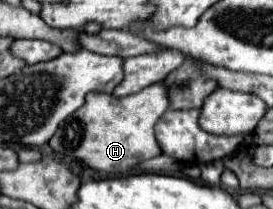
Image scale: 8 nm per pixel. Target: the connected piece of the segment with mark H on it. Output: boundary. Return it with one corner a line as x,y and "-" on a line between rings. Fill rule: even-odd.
160,83
120,99
104,93
88,93
86,103
58,127
48,145
54,153
72,155
94,171
126,173
140,161
162,153
158,143
154,143
154,123
162,117
168,105
170,101
166,97
166,89

